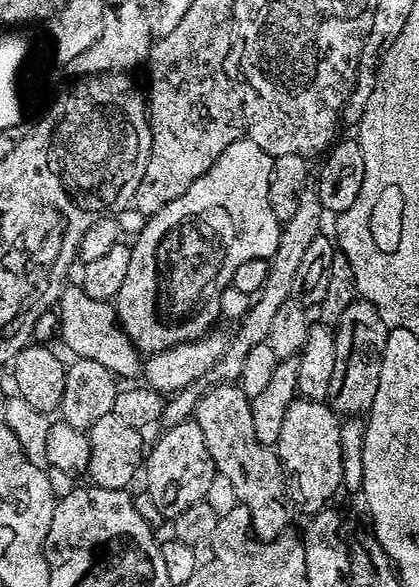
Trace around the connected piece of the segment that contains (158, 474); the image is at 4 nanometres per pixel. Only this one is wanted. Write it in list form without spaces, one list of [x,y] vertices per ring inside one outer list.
[[[193,421],[175,423],[169,426],[164,435],[160,436],[154,448],[149,448],[144,459],[144,475],[146,471],[146,483],[144,489],[152,495],[153,504],[160,509],[166,517],[173,517],[184,513],[188,505],[196,505],[203,502],[208,493],[208,485],[212,485],[212,477],[215,475],[214,462],[208,453],[208,445],[204,445],[204,433],[200,433],[200,425]]]

